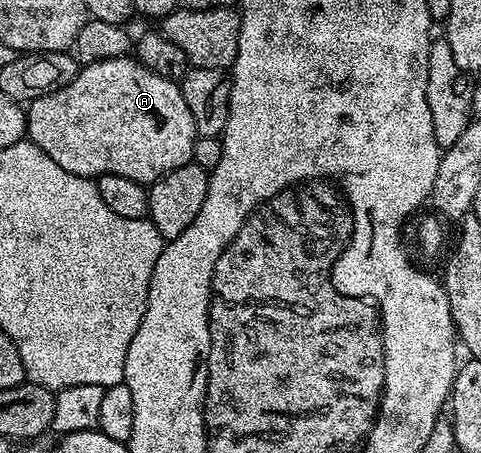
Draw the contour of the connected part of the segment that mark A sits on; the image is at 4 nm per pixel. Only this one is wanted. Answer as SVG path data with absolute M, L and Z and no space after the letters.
M132 55L107 58L103 62L86 64L78 71L74 80L67 82L67 86L63 86L38 100L28 101L27 136L35 146L39 146L39 150L43 150L43 154L47 154L47 158L55 158L55 162L59 162L59 166L63 166L63 170L67 170L71 174L86 178L96 178L103 174L123 174L123 178L131 178L146 186L153 185L155 181L163 178L171 170L190 163L193 158L193 147L198 138L195 118L191 118L191 110L187 110L187 102L183 102L180 83L147 70L147 66L140 64Z

